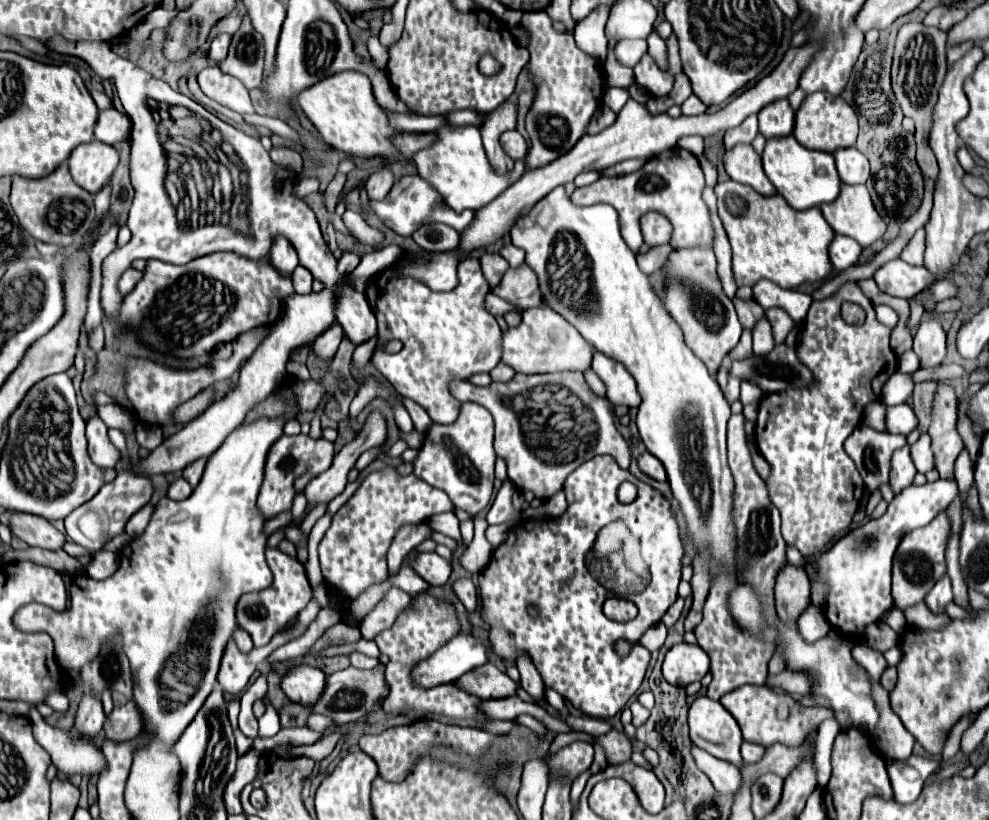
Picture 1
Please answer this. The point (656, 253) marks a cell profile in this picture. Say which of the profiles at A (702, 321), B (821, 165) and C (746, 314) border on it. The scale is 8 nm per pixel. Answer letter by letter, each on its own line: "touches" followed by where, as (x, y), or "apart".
A: touches (668, 257)
B: apart
C: apart

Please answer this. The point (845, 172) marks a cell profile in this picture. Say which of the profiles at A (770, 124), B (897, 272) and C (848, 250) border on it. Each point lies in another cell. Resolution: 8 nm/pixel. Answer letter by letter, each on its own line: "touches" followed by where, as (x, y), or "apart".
A: apart
B: apart
C: apart

